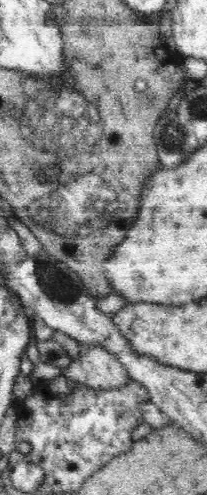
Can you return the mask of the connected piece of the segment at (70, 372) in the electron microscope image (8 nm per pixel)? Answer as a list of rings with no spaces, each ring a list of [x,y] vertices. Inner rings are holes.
[[[81,343],[78,360],[63,369],[62,375],[88,388],[104,390],[122,388],[129,378],[124,365],[101,344],[86,346]]]

